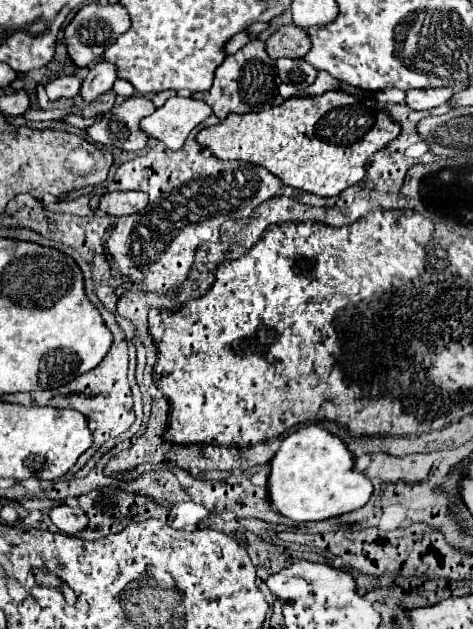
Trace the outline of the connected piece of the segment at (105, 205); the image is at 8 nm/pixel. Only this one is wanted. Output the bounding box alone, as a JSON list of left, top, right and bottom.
[100,191,148,215]

